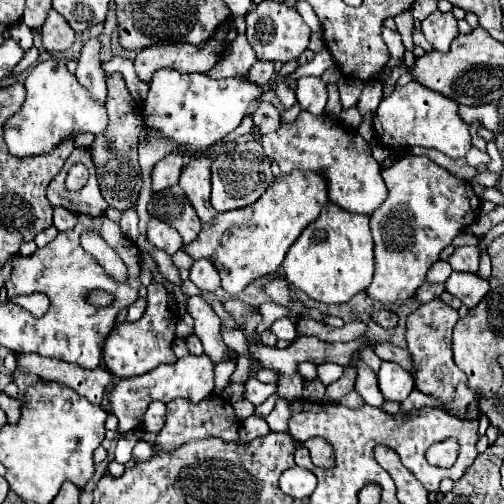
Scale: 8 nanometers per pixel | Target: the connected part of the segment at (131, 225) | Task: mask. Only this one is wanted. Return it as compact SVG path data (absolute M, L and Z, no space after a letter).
M129 208L129 210L125 210L123 212L123 216L121 216L121 220L119 220L119 224L121 224L121 230L125 232L125 236L129 236L129 240L137 240L137 212L135 212L135 208Z

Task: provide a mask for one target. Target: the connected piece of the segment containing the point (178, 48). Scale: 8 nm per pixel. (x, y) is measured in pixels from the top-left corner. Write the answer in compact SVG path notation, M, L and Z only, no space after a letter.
M231 24L225 26L217 30L213 40L209 40L209 44L205 44L203 50L197 50L191 44L155 44L137 52L135 58L137 76L145 82L151 82L153 74L161 68L175 68L177 72L183 74L211 70L225 52L227 44L233 42L233 38L237 36Z

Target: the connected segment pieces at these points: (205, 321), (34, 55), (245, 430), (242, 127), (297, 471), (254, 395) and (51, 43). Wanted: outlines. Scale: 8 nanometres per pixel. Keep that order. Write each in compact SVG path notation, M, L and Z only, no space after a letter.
M201 296L189 298L189 314L195 320L195 336L201 340L205 354L211 358L213 364L237 358L237 354L229 346L225 346L225 342L221 338L219 316L213 312L213 308Z
M32 46L27 52L25 52L23 59L17 64L12 74L19 74L22 71L33 65L39 57L39 51L35 46Z
M249 416L249 418L243 420L241 426L239 426L239 442L241 442L241 444L247 444L247 442L251 442L253 438L265 436L265 434L269 434L269 426L267 426L265 418L259 418L259 416Z
M247 116L245 117L245 120L243 120L243 122L241 122L233 132L231 132L231 134L227 134L225 138L221 138L221 142L223 142L223 144L227 144L227 142L231 142L231 140L235 140L235 138L243 136L243 134L249 134L253 126L252 116Z
M293 466L293 468L287 468L281 478L279 478L279 488L291 496L291 498L305 498L305 496L311 496L313 488L317 484L317 478L311 470L305 470L305 468L299 468L299 466Z
M251 378L251 380L245 382L245 394L243 394L243 396L245 396L245 400L249 400L253 406L259 406L259 404L263 404L275 390L277 390L275 384L263 384L263 382Z
M51 10L41 28L41 36L43 36L45 50L55 54L55 52L63 52L71 48L75 32L65 24L65 20L61 20L61 16L57 16L57 12Z

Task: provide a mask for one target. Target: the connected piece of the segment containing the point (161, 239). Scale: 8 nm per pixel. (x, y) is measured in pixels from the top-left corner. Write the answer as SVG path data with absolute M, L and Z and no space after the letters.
M151 218L151 220L149 220L147 238L149 238L149 242L151 242L155 248L167 252L169 256L175 254L175 252L183 246L181 236L179 236L169 224L165 224L165 222L157 220L157 218Z

